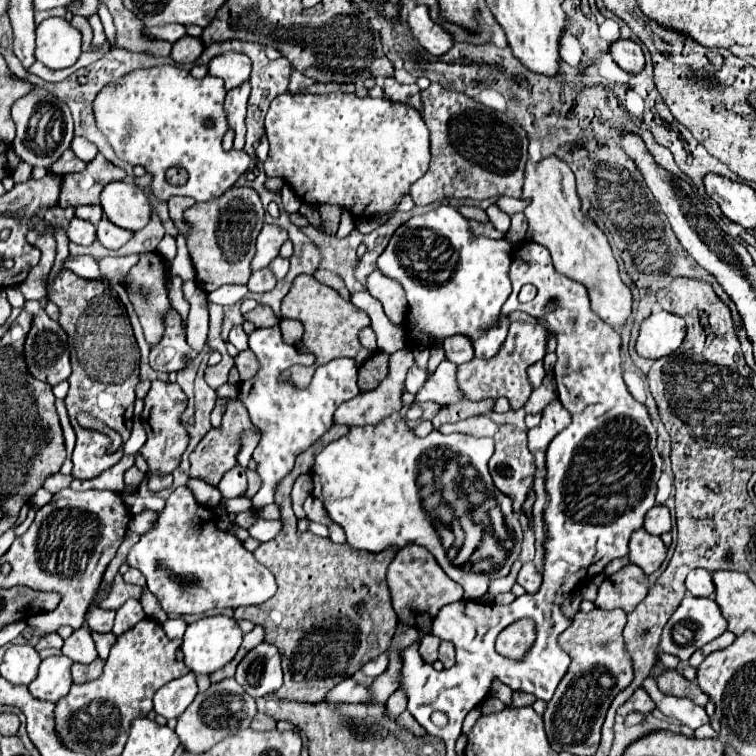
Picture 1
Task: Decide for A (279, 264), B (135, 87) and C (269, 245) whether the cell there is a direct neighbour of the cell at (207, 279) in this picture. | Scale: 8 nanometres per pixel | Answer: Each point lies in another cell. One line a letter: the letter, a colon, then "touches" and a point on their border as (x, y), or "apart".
A: apart
B: touches (217, 197)
C: touches (254, 249)

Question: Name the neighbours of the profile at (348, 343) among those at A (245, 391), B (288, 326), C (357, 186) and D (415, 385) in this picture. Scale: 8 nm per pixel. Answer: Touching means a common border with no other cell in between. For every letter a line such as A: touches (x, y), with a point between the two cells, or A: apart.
A: touches (333, 358)
B: touches (298, 321)
C: apart
D: apart

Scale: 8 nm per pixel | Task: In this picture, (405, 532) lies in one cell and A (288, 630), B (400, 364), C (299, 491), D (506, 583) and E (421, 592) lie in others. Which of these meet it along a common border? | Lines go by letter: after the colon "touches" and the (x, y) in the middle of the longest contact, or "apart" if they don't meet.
A: touches (371, 551)
B: touches (377, 423)
C: touches (312, 483)
D: touches (499, 576)
E: touches (438, 564)

